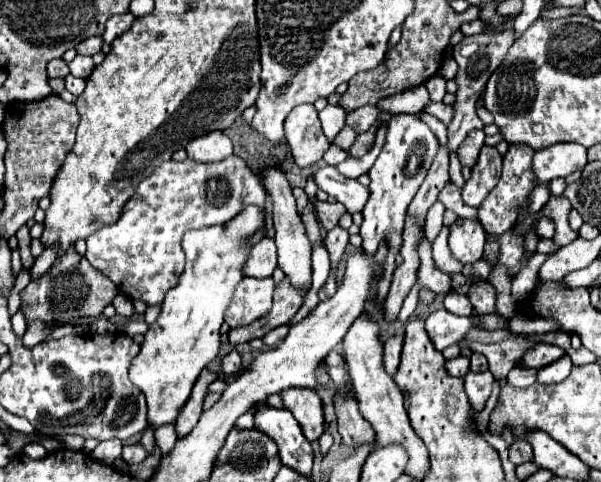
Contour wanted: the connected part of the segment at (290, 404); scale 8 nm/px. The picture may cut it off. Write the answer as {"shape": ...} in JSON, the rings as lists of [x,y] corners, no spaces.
{"shape":[[[290,389],[290,391],[282,391],[280,397],[286,409],[290,409],[296,421],[300,423],[304,437],[308,441],[318,441],[320,435],[326,431],[322,399],[318,397],[318,393],[306,389]]]}

